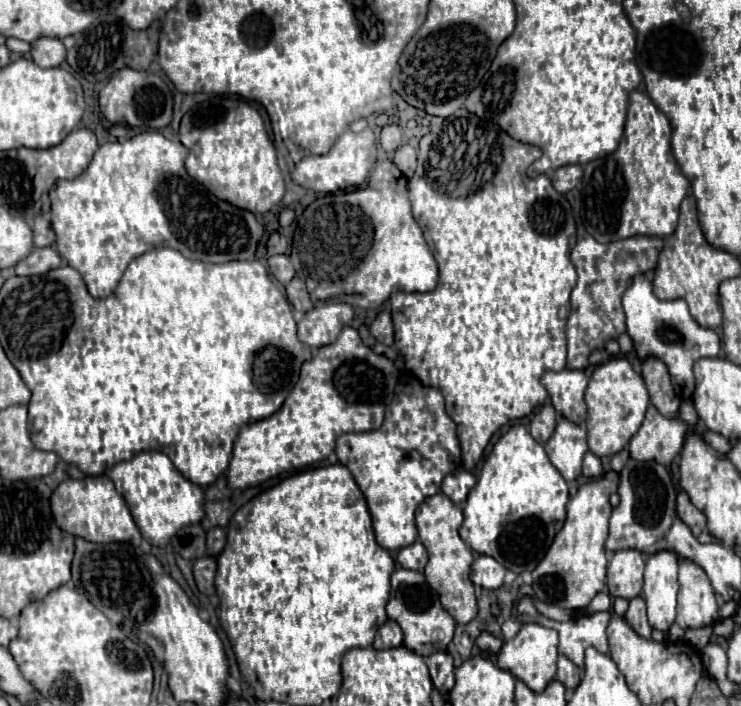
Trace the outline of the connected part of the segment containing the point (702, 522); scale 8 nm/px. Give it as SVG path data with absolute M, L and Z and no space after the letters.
M679 492L679 494L677 494L677 514L679 514L679 518L691 528L691 532L693 532L695 536L699 536L699 534L707 528L707 518L703 516L703 512L699 512L699 510L691 504L687 492Z

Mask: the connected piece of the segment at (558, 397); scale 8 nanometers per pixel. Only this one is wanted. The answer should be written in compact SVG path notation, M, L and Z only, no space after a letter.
M561 370L561 372L545 372L541 382L545 384L555 410L573 420L579 426L585 426L587 406L583 400L587 388L587 376L583 370Z

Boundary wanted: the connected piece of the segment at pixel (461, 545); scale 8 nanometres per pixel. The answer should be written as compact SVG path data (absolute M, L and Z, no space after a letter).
M435 494L417 508L415 518L417 518L419 540L423 542L423 546L427 548L427 554L429 554L429 562L425 566L427 582L431 584L431 588L435 588L443 608L449 612L449 616L457 624L471 622L477 616L477 600L475 600L473 584L469 578L471 562L473 562L471 548L459 536L459 526L463 522L461 508L457 504L453 504L447 496Z

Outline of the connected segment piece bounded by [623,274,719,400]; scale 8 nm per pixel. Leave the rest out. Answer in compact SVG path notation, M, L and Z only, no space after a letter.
M639 274L633 278L633 284L623 294L623 310L627 316L627 334L633 340L639 360L657 356L669 368L673 388L679 398L689 400L695 390L693 364L695 360L707 356L713 358L719 354L719 336L715 330L701 328L689 314L685 300L659 300L653 294L651 282Z

